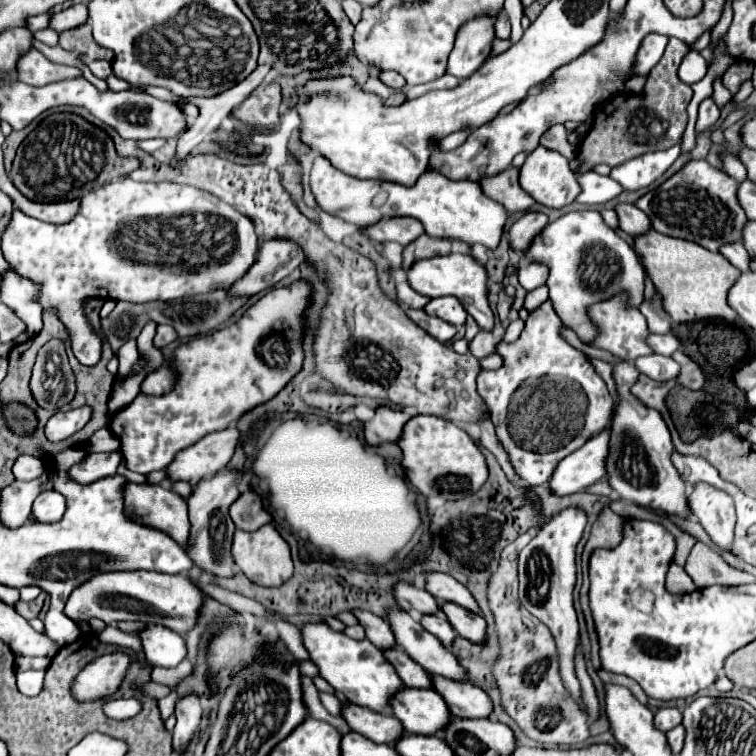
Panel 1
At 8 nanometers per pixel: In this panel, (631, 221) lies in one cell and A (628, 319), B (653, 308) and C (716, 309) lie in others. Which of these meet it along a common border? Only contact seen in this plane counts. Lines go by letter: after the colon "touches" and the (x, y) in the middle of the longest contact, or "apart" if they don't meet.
A: apart
B: apart
C: touches (642, 232)

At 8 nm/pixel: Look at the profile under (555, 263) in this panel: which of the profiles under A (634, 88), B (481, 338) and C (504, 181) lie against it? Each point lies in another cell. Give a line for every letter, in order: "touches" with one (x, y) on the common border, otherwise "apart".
A: apart
B: apart
C: apart

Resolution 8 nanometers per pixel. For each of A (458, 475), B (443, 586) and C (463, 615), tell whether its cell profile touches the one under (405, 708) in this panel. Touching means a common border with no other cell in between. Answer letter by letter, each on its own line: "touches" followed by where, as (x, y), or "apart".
A: apart
B: apart
C: apart

